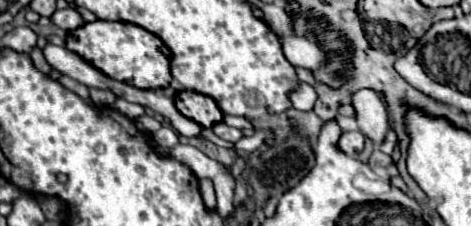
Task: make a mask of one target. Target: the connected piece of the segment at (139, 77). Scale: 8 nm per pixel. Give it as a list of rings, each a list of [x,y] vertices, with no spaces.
[[[108,20],[86,22],[76,30],[68,32],[66,48],[76,52],[82,60],[92,64],[106,76],[142,90],[166,88],[172,82],[168,48],[162,44],[162,40],[158,40],[158,36],[130,22],[108,22]]]

